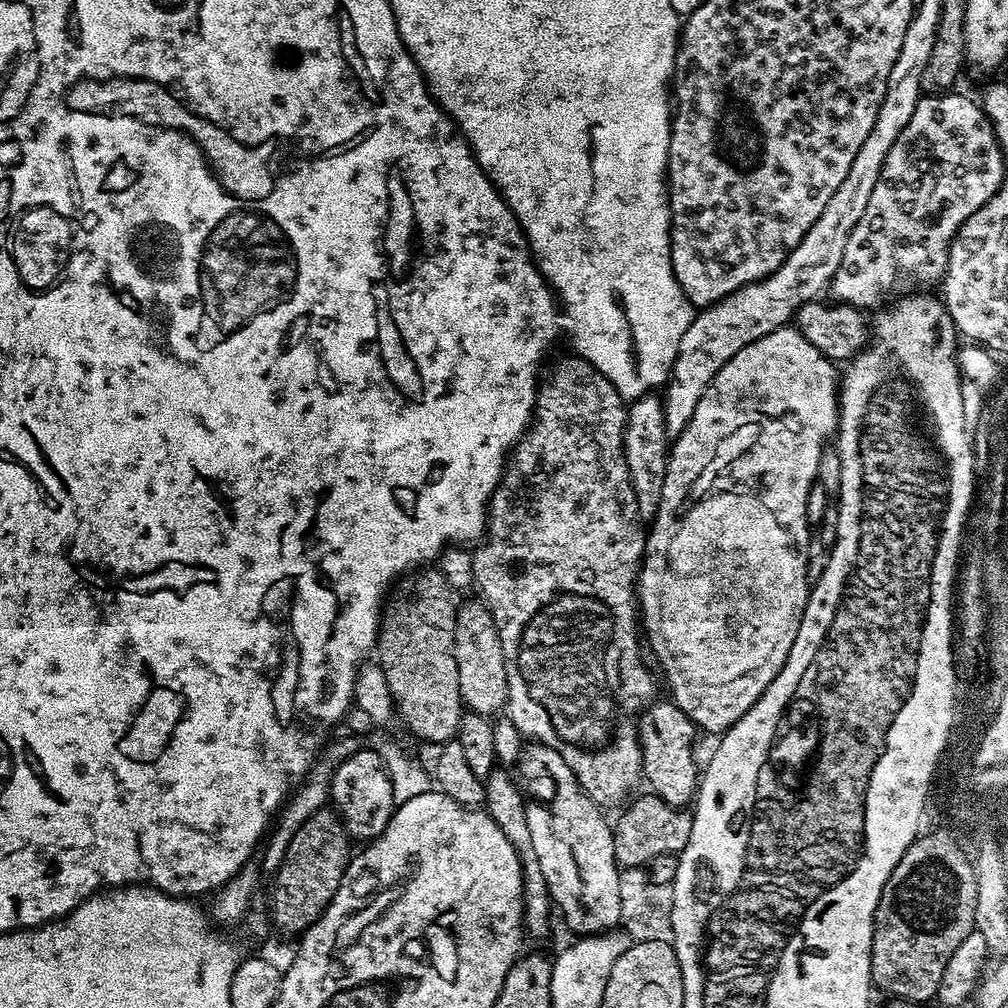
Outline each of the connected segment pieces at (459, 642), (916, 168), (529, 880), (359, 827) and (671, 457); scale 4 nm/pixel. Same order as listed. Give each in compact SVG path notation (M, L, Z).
M481 601L462 604L456 611L454 658L458 665L460 699L464 706L485 716L499 713L507 705L508 698L505 660L493 616Z
M956 91L921 95L918 106L914 106L914 115L910 122L906 122L906 130L902 130L898 142L890 146L878 186L874 186L874 194L870 194L870 202L866 202L866 210L846 242L846 254L842 254L842 262L830 285L830 292L837 296L835 299L839 303L859 310L876 310L887 301L884 300L887 296L895 297L905 290L928 290L931 284L939 285L948 271L952 241L970 208L968 187L972 184L972 159L976 156L977 205L990 202L1006 179L1006 157L988 115L978 107L977 101L975 104L970 97Z
M496 766L489 773L484 783L483 807L489 816L494 818L498 830L506 834L510 846L520 859L520 869L524 879L524 926L523 931L528 932L536 940L544 940L548 931L552 928L552 912L554 916L554 905L552 896L546 886L546 877L542 874L542 865L538 863L538 854L534 854L534 841L530 838L530 826L528 825L528 810L525 795L521 792L519 785L512 782L511 771Z
M358 751L337 766L332 776L330 804L353 841L371 842L377 840L382 830L386 830L394 811L393 805L388 802L372 803L375 802L376 796L384 796L388 791L388 769L383 758L374 751Z
M785 326L774 330L770 334L766 334L766 338L758 338L758 342L750 342L750 346L742 346L742 350L738 350L738 354L734 354L734 358L730 358L724 363L722 370L718 370L718 374L714 374L714 378L708 384L706 394L702 394L698 407L694 410L694 418L690 418L690 422L686 422L682 434L675 437L675 440L671 443L668 453L668 465L666 466L666 482L662 486L662 502L658 506L658 514L650 521L650 531L647 533L644 542L644 559L641 563L640 575L638 577L638 612L642 617L642 632L646 637L647 647L648 644L652 647L652 652L656 655L656 660L660 663L660 668L664 671L664 676L668 679L669 686L672 687L671 699L692 719L697 729L702 730L702 716L706 716L706 725L708 724L708 716L712 716L712 734L723 734L729 728L733 728L751 710L754 702L758 702L758 698L767 690L770 682L774 682L774 678L780 673L784 663L788 661L790 646L794 646L794 638L798 638L798 626L804 617L810 591L810 579L808 580L808 495L812 492L812 484L814 488L814 485L817 483L819 458L822 457L826 442L831 441L837 435L840 423L838 368L837 372L836 368L837 365L823 356L819 352L818 347L812 346L797 327Z

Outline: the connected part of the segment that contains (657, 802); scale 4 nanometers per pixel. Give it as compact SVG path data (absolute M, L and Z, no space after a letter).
M651 794L639 796L637 795L623 809L625 812L612 824L614 858L617 865L624 870L627 868L643 869L651 860L659 856L676 856L686 846L686 842L690 842L691 811L670 806L666 802L662 802L660 796Z

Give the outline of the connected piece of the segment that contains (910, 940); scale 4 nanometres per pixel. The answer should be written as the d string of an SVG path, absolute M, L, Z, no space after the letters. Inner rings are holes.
M880 904L872 924L872 982L877 989L889 992L889 997L906 1000L913 1005L932 1000L937 995L946 964L973 928L950 928L940 940L928 934L910 934L896 914Z

